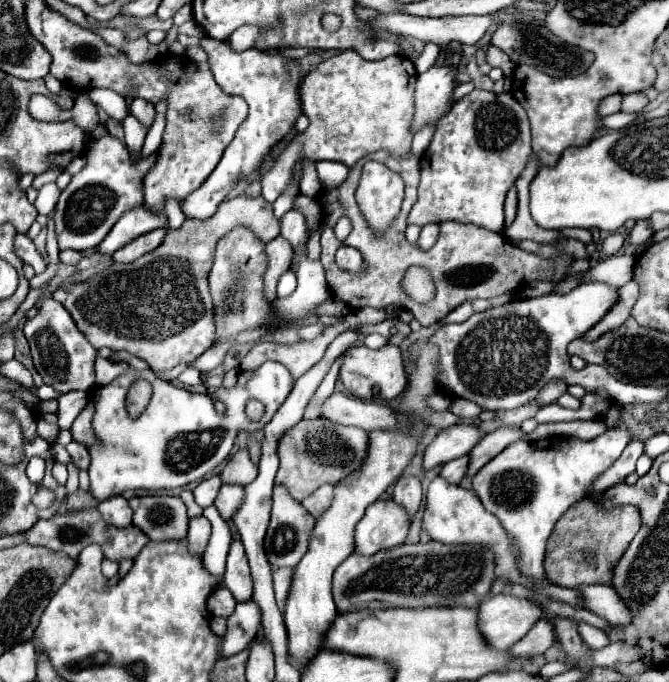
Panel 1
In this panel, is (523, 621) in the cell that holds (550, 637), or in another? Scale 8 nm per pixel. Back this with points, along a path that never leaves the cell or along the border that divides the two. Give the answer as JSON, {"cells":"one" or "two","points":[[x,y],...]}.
{"cells":"two","points":[[509,649],[519,639],[525,638],[526,634],[529,634],[529,631],[534,627],[534,624],[544,616]]}

